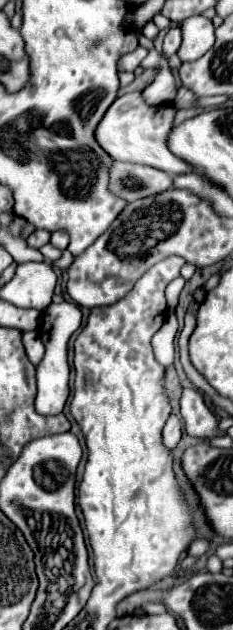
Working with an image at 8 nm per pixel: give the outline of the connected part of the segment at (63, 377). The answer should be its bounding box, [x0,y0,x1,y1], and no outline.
[35,303,81,415]

